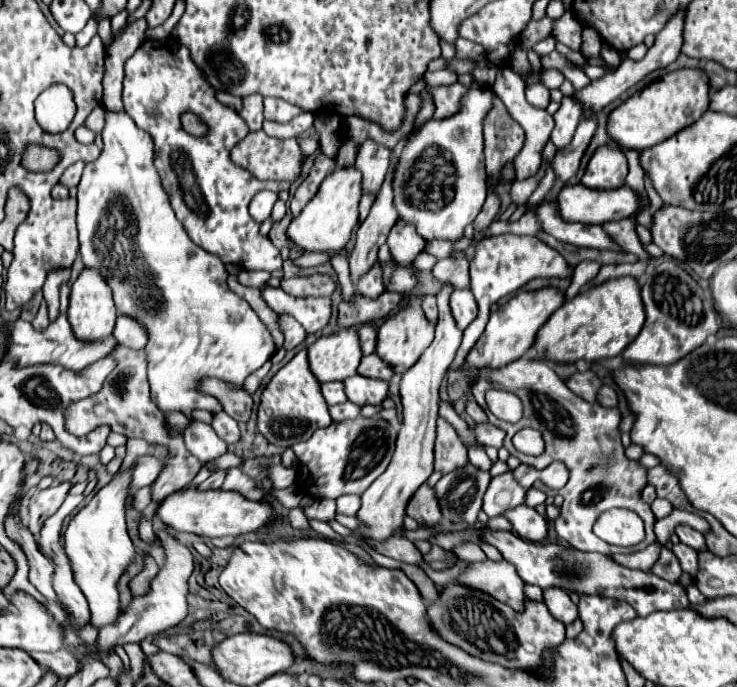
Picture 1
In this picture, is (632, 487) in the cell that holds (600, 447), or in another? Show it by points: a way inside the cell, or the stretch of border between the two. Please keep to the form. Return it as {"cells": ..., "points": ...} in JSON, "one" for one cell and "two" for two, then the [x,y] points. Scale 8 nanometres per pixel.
{"cells":"one","points":[[613,469]]}

